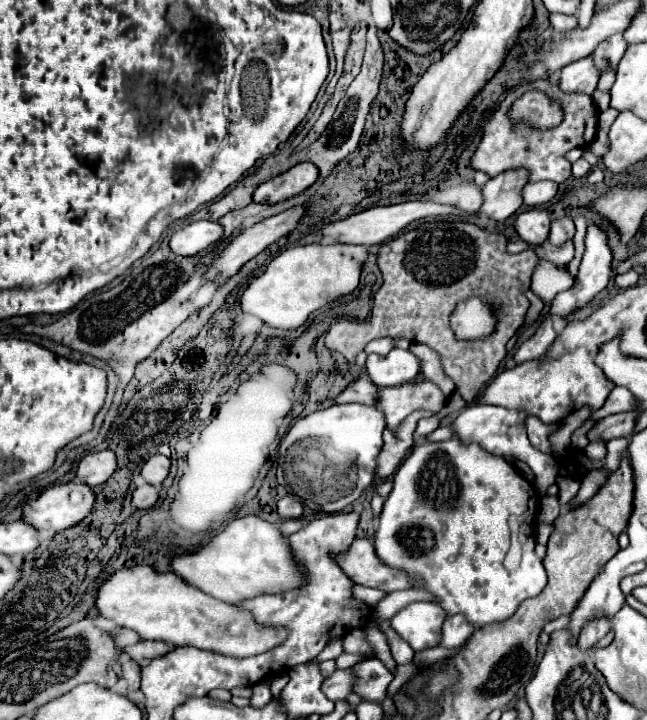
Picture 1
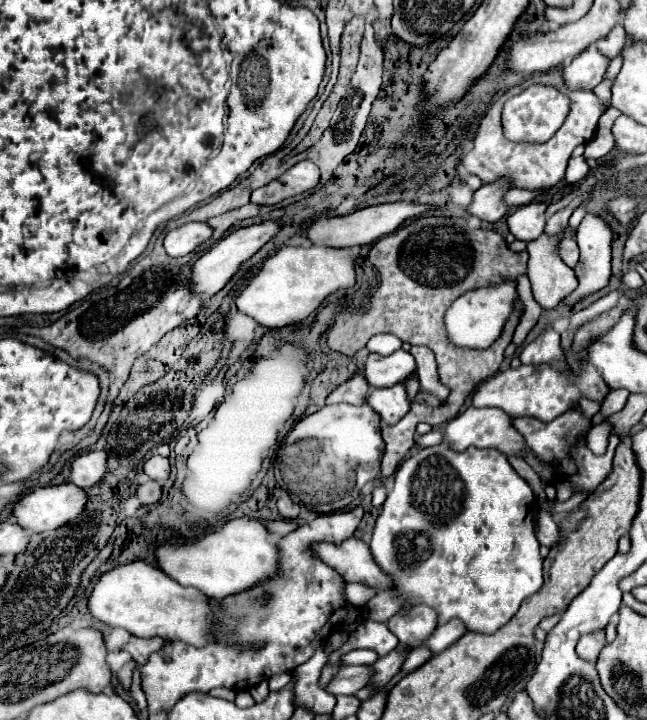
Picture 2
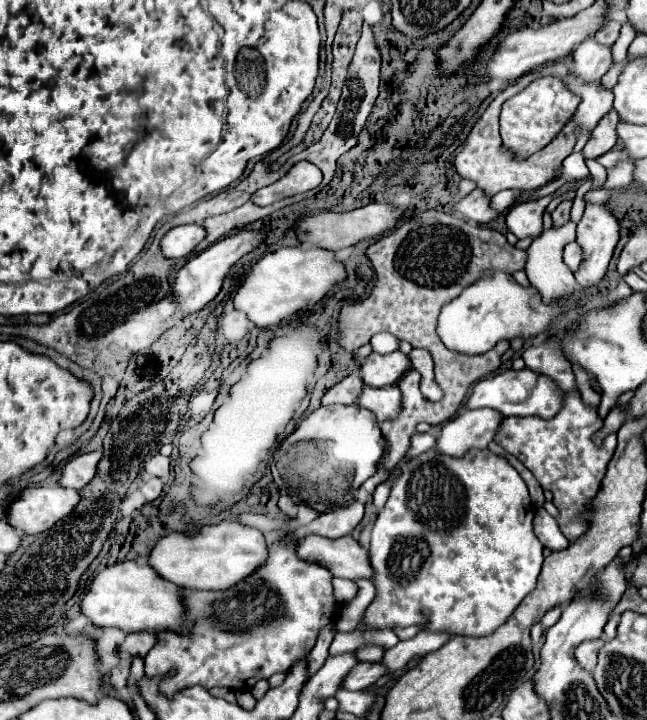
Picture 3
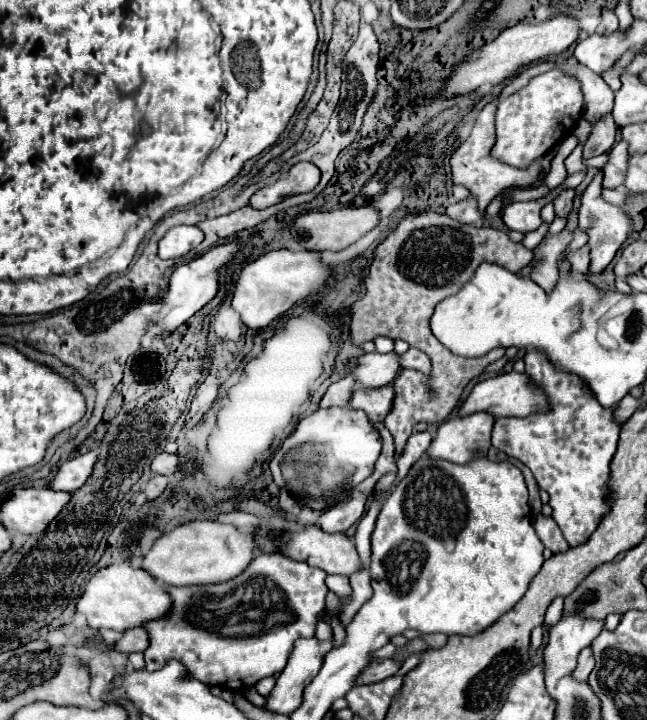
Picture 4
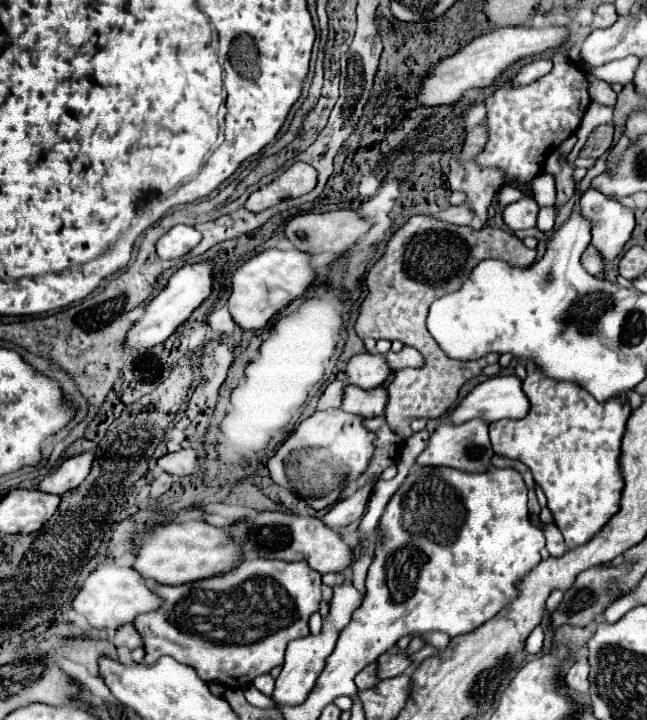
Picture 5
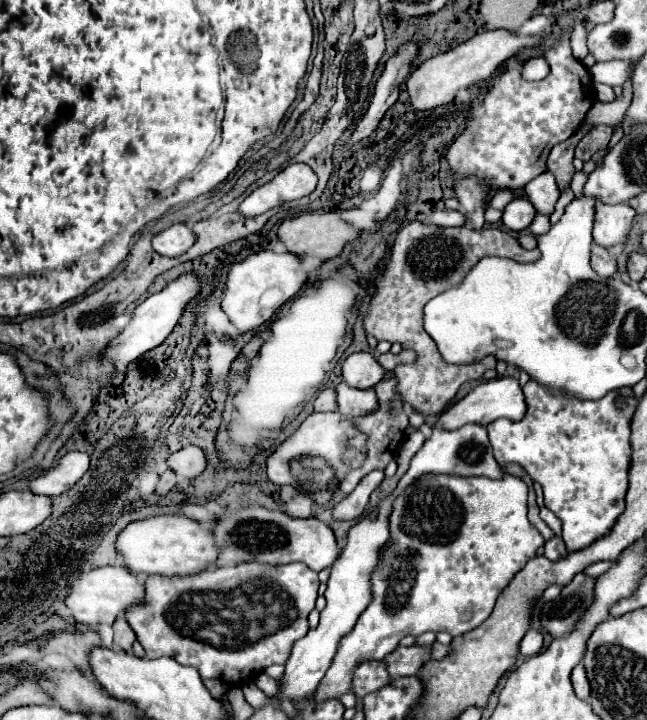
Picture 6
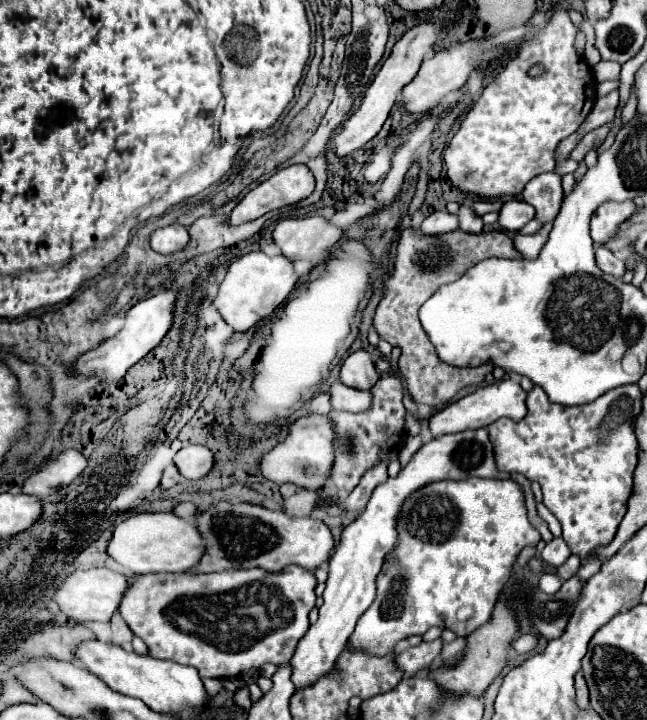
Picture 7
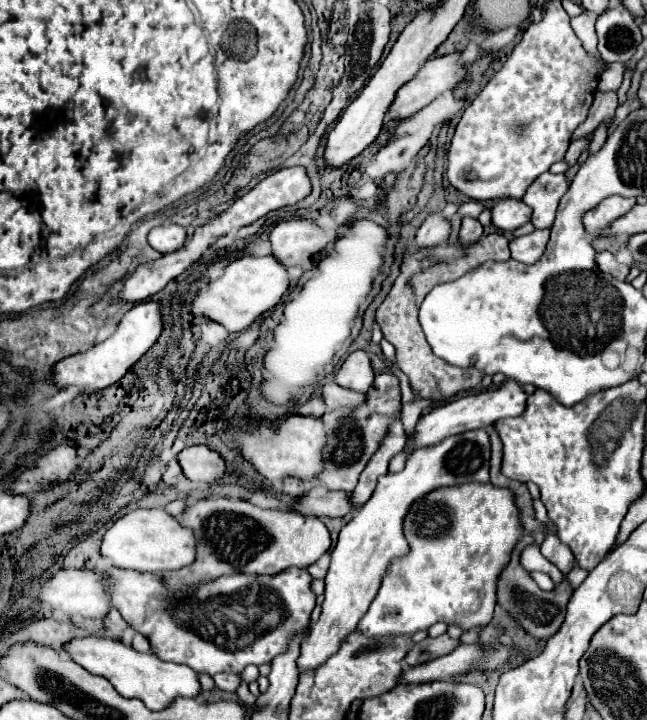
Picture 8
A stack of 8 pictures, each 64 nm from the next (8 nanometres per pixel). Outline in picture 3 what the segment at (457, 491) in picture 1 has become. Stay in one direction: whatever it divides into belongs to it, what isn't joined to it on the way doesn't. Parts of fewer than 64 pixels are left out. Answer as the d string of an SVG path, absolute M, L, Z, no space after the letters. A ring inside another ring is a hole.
M430 448L426 452L422 452L420 456L408 460L402 464L400 476L392 486L390 498L386 502L386 506L382 508L382 512L378 514L374 528L372 528L372 542L370 542L370 564L376 572L374 576L374 586L376 586L376 598L374 602L366 608L364 618L360 622L358 628L394 628L394 626L412 626L412 624L426 624L428 630L448 630L452 634L464 634L464 636L488 636L490 632L494 632L500 624L504 624L512 612L518 608L518 604L524 600L524 596L528 592L532 592L536 588L538 582L538 574L542 568L542 544L538 542L538 538L532 532L532 502L530 502L530 494L526 488L526 482L520 478L520 474L508 464L506 458L486 450L468 450L462 458L454 458L454 456L446 456L442 452L438 452L436 448ZM422 608L430 610L430 618L424 618Z

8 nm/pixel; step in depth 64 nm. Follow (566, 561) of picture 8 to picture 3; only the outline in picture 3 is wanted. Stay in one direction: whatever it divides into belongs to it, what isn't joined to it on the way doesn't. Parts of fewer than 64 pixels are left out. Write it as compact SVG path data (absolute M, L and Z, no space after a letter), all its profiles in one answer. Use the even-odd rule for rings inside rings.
M544 508L534 518L534 532L536 532L536 538L542 542L542 546L550 550L564 550L570 544L566 536L560 532L558 522Z

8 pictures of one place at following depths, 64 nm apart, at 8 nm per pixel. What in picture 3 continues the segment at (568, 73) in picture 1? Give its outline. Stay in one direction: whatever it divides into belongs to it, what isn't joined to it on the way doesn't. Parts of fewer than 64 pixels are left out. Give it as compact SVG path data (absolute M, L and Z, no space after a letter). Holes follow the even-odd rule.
M594 38L584 40L574 50L572 58L572 74L584 82L598 82L612 66L612 54L610 48L604 48L602 44L596 44Z

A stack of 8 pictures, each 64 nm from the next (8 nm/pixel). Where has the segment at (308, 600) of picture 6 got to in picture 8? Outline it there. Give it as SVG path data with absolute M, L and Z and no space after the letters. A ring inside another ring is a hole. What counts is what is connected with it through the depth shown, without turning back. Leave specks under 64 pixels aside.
M110 568L104 572L108 584L112 588L112 604L120 610L122 618L130 624L134 632L140 632L148 638L152 652L160 660L186 664L198 674L218 674L232 672L242 674L248 664L260 666L272 662L278 654L288 650L288 638L304 632L310 622L310 612L316 606L316 596L312 592L312 576L308 570L286 568L274 576L260 574L230 574L220 576L212 582L182 586L180 590L170 590L158 574L142 574L134 570Z

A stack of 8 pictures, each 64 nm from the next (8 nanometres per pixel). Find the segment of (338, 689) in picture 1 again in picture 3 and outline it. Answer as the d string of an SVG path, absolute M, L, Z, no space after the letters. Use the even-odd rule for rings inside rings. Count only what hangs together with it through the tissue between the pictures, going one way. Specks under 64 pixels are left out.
M360 662L356 664L356 668L352 668L344 680L342 680L342 688L344 690L364 690L368 686L372 686L376 680L380 680L384 676L384 668L380 664L368 664L368 662Z

